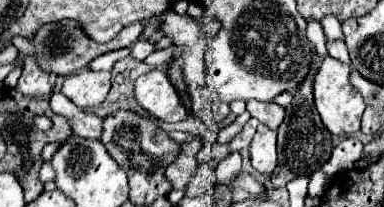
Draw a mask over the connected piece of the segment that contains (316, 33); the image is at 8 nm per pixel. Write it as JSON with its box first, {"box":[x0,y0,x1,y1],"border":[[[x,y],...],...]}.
{"box":[307,21,327,61],"border":[[[309,21],[309,23],[307,23],[307,39],[309,39],[309,41],[313,43],[313,47],[315,47],[317,61],[321,61],[321,59],[327,55],[327,47],[325,47],[327,39],[325,39],[323,29],[321,29],[319,23],[315,23],[315,21]]]}

